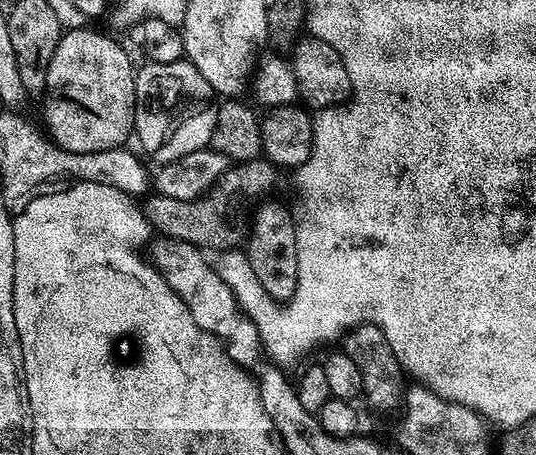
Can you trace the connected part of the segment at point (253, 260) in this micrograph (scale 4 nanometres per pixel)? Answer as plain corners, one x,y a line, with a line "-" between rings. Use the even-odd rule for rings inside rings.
264,202
259,216
254,216
253,226
249,231
249,249
247,249
247,264
251,267
254,282
263,288
265,293
276,303
283,305
291,300
297,291
297,281
301,277
299,271
299,239
295,236
295,223
291,215
283,211
279,203

